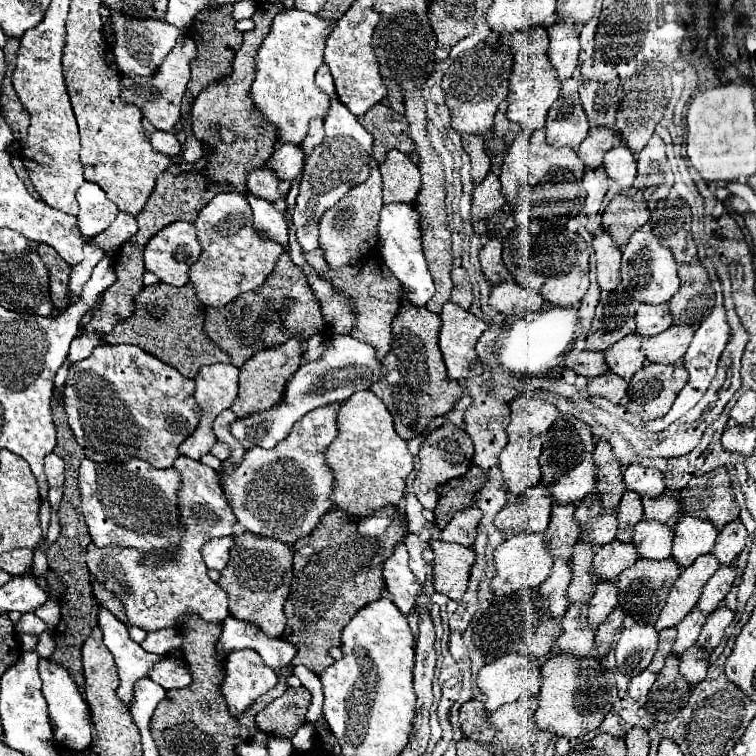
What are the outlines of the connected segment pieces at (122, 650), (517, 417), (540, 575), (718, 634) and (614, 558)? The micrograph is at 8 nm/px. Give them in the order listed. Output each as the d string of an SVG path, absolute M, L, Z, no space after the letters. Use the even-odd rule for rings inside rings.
M100 607L98 615L98 625L102 627L104 633L104 643L110 649L110 653L116 659L116 667L120 673L120 687L118 687L118 697L126 703L132 705L132 685L146 677L152 665L160 659L158 655L146 653L138 643L134 643L128 637L128 627L120 623L108 609Z
M516 397L510 403L510 409L512 409L512 423L508 425L510 439L520 437L524 431L544 435L558 415L554 403L542 401L538 397Z
M518 533L510 535L496 551L494 551L494 565L496 565L496 577L492 579L492 591L520 591L528 587L538 587L546 577L550 575L554 557L548 549L548 541L544 533Z
M720 605L712 615L708 615L708 619L702 627L702 633L698 637L698 645L704 647L706 651L712 651L724 637L724 631L732 623L732 619L734 619L734 611Z
M614 539L604 547L596 547L592 573L600 579L616 579L624 569L634 565L636 559L638 551L632 543L620 543L618 539Z

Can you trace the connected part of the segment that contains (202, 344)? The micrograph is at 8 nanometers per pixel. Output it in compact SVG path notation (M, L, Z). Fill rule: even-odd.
M156 283L142 289L142 293L136 297L136 311L128 319L118 321L118 325L106 337L106 341L110 345L120 345L120 343L136 345L142 351L178 369L184 377L194 379L200 367L204 365L230 363L228 353L216 347L204 333L204 311L206 307L198 301L194 287L190 283L184 287Z

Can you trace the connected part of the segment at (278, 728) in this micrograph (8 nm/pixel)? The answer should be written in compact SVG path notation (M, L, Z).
M306 687L288 689L282 697L274 699L264 711L256 715L260 731L266 735L292 737L296 729L306 723L306 711L310 705L310 693Z

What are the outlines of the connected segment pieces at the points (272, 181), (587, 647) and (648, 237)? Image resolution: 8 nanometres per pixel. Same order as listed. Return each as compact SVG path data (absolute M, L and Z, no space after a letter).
M258 167L258 169L250 169L248 175L246 175L246 187L256 195L256 197L262 197L270 203L276 203L280 199L280 193L278 193L278 187L280 187L280 181L274 177L274 171L272 169L266 169L266 167Z
M570 605L560 617L562 635L554 641L554 653L570 653L576 657L588 657L594 647L594 627L586 625L588 605Z
M642 227L636 233L632 233L628 245L624 247L620 275L622 275L622 285L630 291L634 289L634 297L640 303L648 303L648 305L668 303L680 287L680 277L676 269L678 263L672 257L672 251L666 245L662 245L662 241L658 241L658 237L650 227Z

